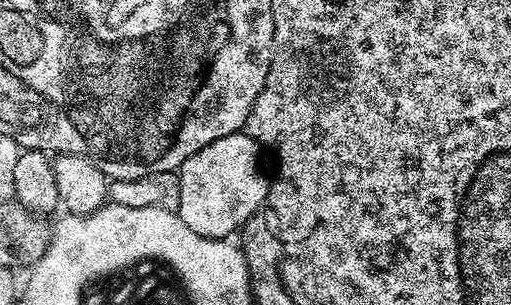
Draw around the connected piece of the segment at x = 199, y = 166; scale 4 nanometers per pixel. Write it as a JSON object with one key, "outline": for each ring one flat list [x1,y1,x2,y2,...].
{"outline":[[244,132,223,136,191,156,179,171,177,215,199,236,228,239,238,233,237,225,248,223,252,214,265,204,270,179,261,171,262,147]]}

